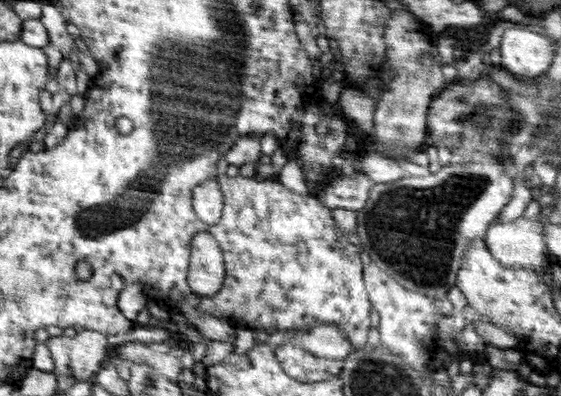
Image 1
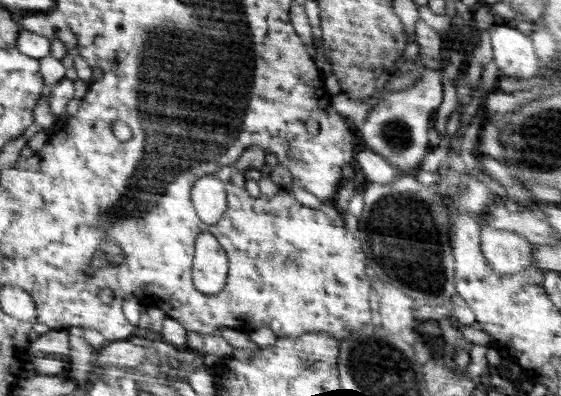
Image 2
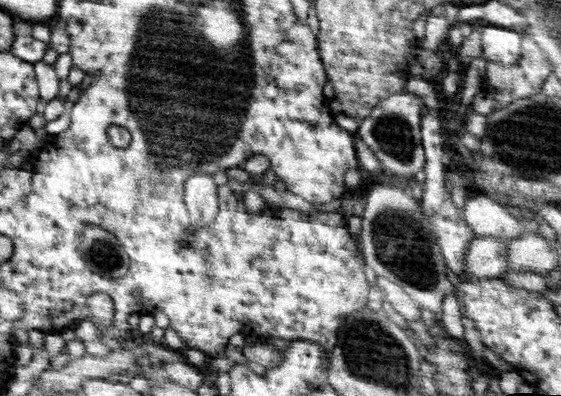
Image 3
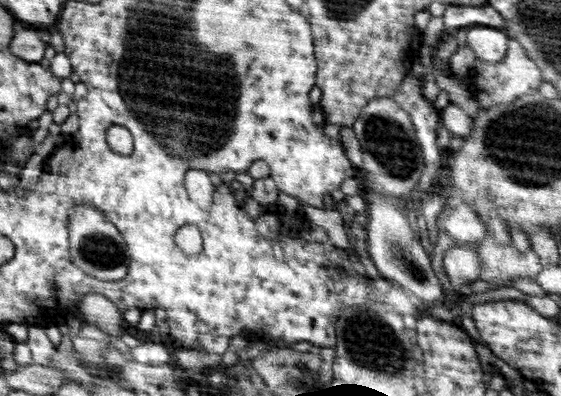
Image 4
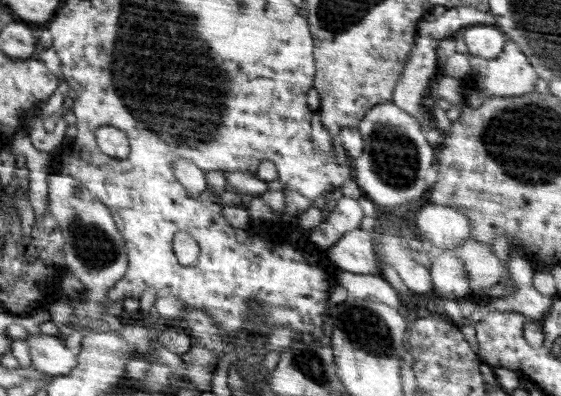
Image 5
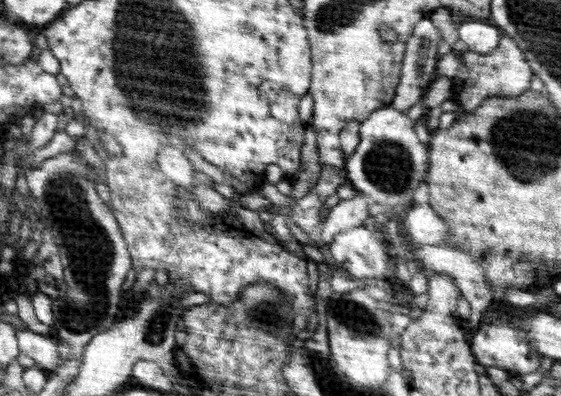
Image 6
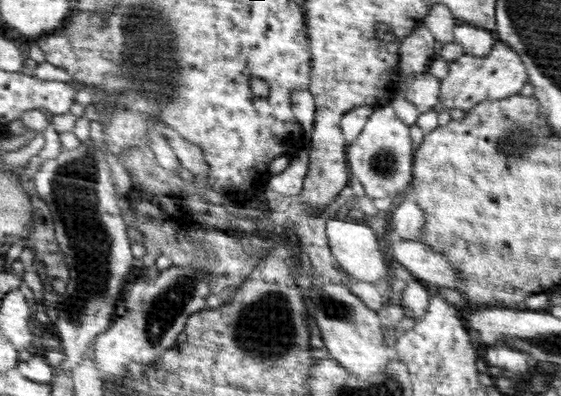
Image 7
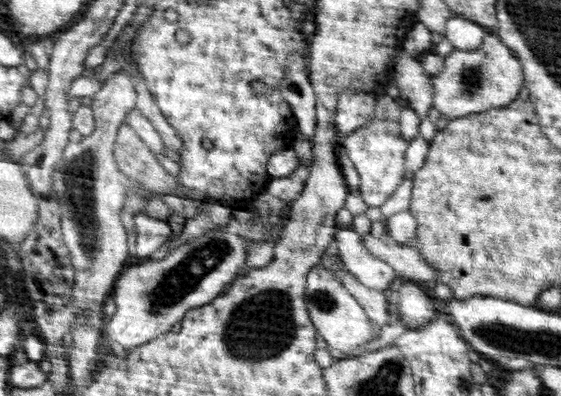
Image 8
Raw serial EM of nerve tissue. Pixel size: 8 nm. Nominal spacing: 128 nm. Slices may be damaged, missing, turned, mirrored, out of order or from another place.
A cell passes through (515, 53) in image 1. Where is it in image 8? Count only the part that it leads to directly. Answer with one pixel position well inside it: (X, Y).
(465, 35)

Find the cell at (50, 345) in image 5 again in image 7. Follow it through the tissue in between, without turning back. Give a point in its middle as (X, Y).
(12, 321)

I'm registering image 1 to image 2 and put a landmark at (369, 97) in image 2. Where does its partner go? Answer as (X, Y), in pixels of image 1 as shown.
(368, 98)

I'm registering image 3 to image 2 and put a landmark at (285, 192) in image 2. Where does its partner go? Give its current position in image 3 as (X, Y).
(285, 193)

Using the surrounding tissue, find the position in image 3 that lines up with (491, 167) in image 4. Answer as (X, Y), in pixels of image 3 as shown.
(491, 163)

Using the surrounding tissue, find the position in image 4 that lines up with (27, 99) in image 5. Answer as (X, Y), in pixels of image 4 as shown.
(35, 100)

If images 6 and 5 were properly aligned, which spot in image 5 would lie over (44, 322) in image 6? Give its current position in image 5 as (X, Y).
(42, 321)

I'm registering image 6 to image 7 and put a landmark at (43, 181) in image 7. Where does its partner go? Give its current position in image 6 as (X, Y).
(37, 180)

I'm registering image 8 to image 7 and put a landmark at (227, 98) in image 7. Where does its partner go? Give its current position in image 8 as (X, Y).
(226, 98)

